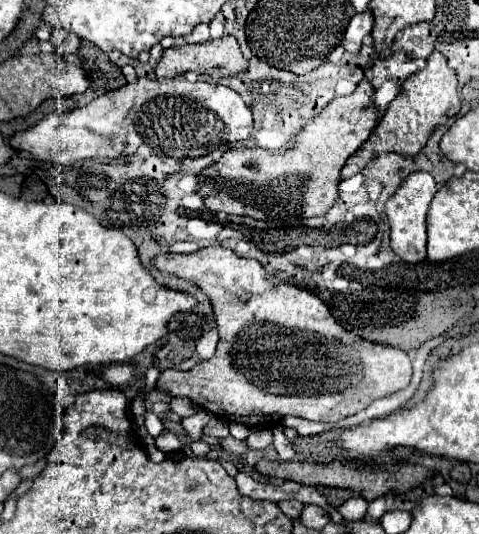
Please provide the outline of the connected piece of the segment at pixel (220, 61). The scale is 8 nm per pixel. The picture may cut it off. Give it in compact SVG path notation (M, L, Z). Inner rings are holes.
M217 38L217 40L203 42L203 44L183 44L183 46L167 48L163 52L159 64L155 66L155 74L157 74L157 78L175 78L177 74L181 76L181 74L193 70L197 74L205 74L205 76L211 76L213 80L219 80L219 78L235 76L235 74L243 72L245 68L247 68L247 60L243 58L237 40L235 38Z

